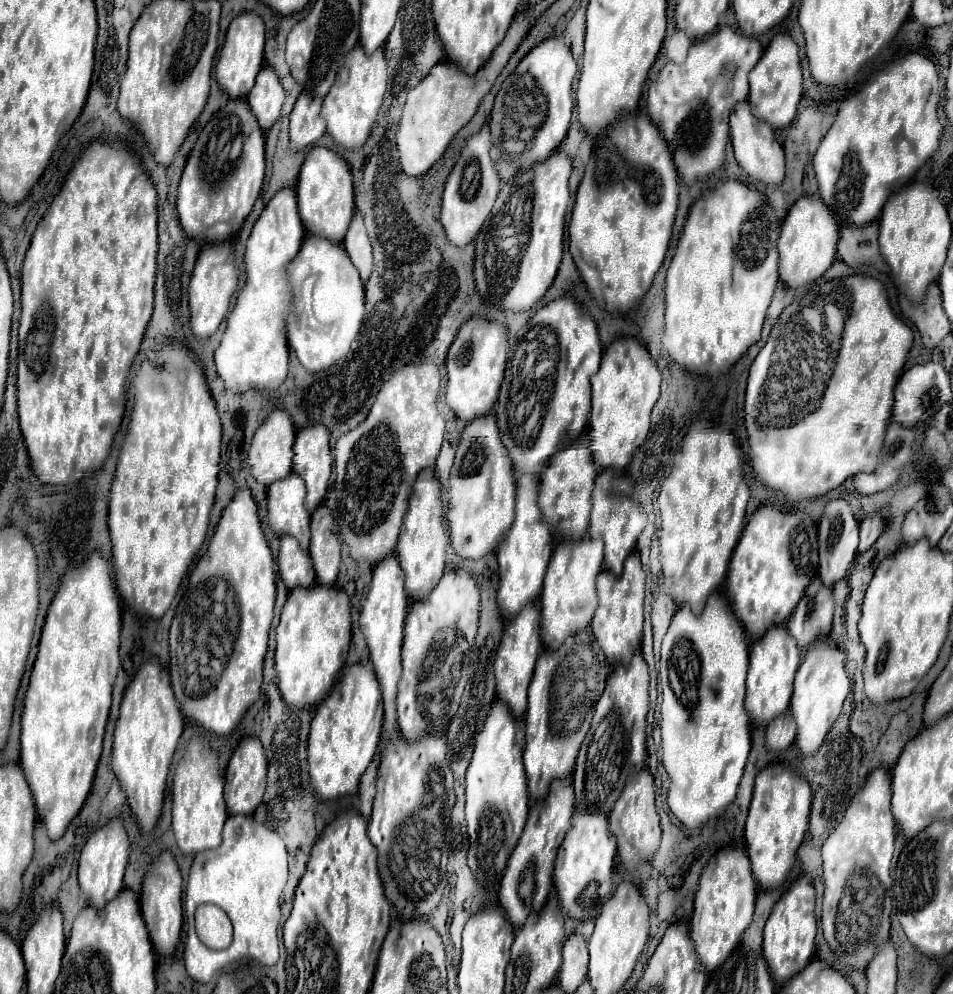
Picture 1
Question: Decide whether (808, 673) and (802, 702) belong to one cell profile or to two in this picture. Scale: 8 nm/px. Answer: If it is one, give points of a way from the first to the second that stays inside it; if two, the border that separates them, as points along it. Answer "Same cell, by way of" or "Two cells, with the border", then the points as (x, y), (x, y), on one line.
Same cell, by way of (800, 681)

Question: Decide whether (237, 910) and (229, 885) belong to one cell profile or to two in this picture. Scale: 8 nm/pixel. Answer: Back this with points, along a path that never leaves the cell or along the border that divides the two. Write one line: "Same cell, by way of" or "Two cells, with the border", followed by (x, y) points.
Same cell, by way of (236, 897)

